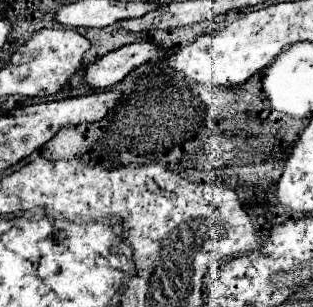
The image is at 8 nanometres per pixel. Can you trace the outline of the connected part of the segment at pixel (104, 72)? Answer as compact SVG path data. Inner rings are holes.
M157 42L127 44L115 52L109 52L109 56L103 56L97 62L93 62L87 68L85 80L89 84L93 84L93 88L109 88L109 86L121 82L137 66L159 60L167 52L169 50Z

